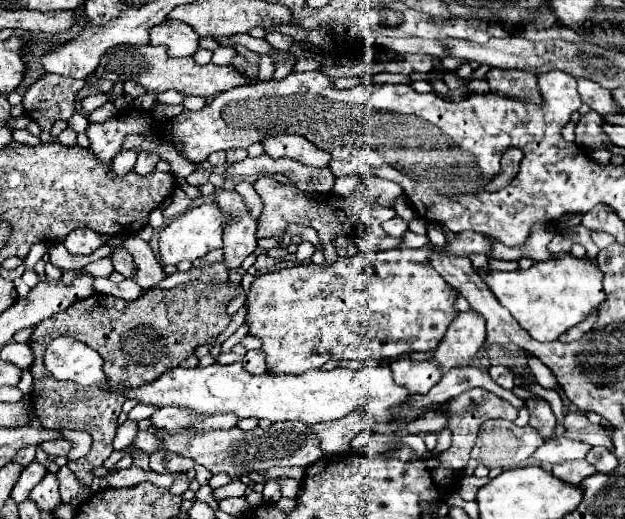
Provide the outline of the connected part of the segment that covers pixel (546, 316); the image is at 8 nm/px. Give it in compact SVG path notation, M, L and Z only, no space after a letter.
M561 253L549 261L537 261L529 269L517 271L483 271L475 269L497 301L517 319L517 323L537 341L555 341L559 335L581 323L591 309L599 307L605 299L601 287L601 271L595 263L575 259L569 253Z

